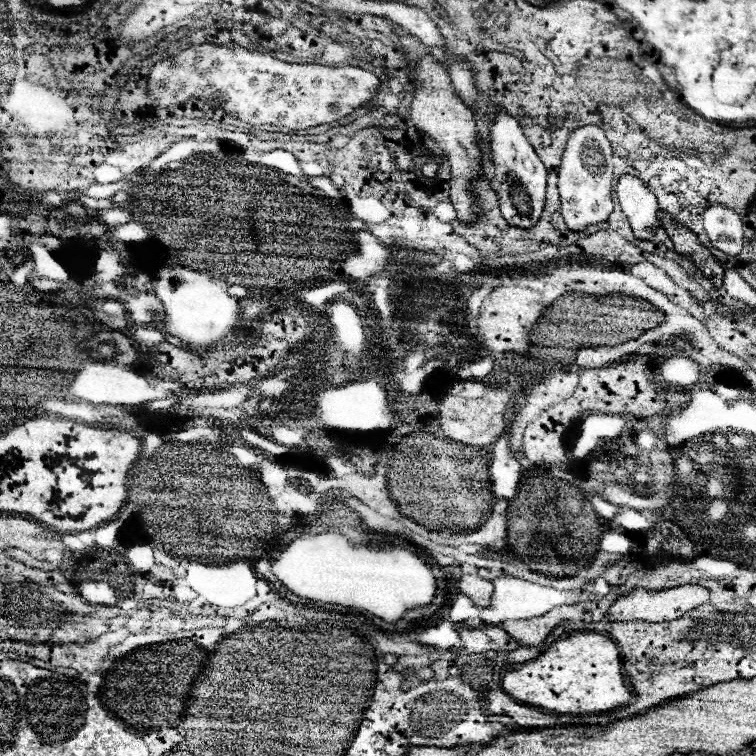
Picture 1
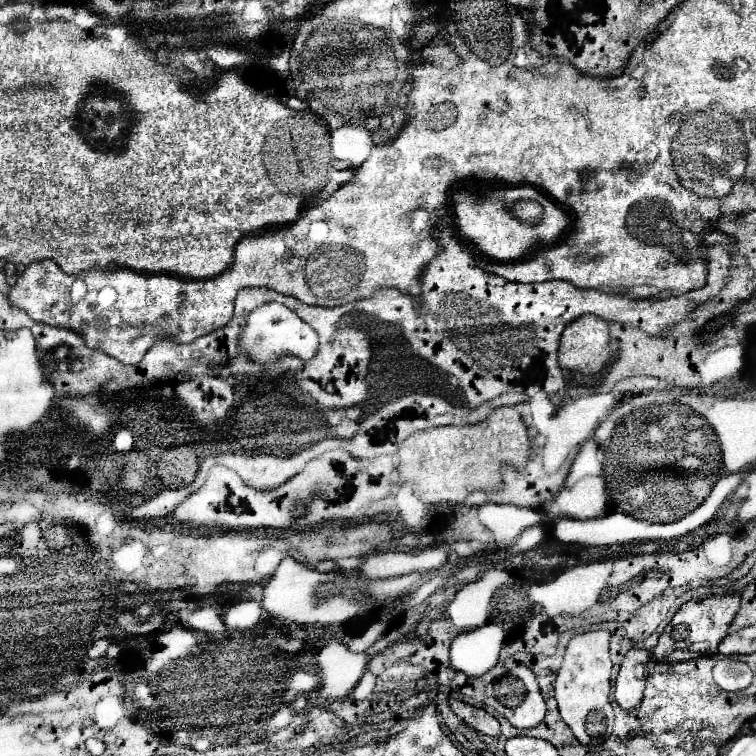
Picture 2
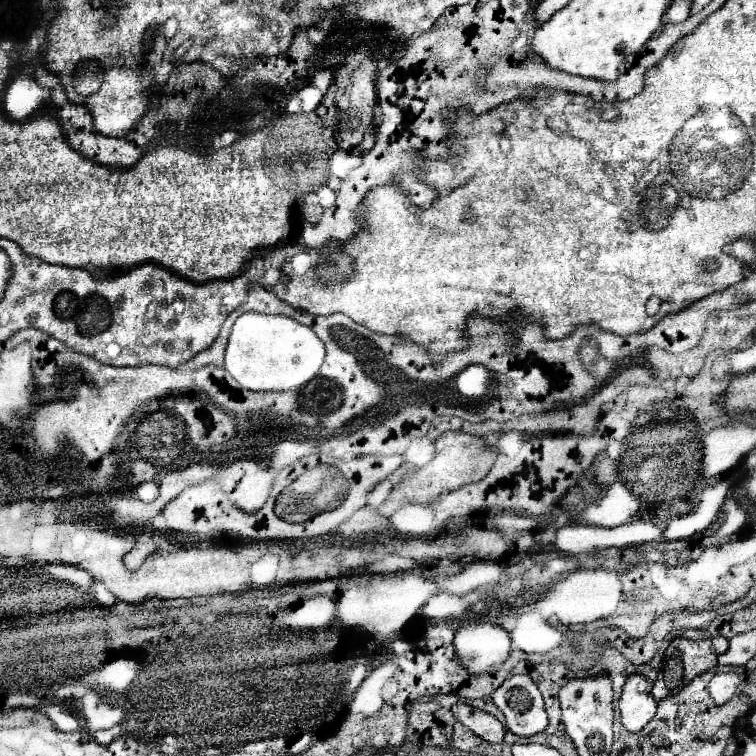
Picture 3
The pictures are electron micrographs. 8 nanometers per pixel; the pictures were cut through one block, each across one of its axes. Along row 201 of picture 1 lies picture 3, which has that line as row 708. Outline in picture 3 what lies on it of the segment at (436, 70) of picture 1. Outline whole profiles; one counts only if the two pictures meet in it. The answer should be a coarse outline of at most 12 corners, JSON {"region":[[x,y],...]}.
{"region":[[468,704],[452,714],[486,742],[502,742],[504,726],[492,714]]}

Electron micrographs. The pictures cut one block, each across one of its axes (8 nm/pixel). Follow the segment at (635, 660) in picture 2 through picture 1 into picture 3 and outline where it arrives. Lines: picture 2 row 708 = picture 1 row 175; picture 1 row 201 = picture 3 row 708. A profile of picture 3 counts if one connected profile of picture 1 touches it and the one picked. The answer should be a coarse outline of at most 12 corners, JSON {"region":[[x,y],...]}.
{"region":[[630,674],[618,700],[626,730],[656,714],[652,682]]}

